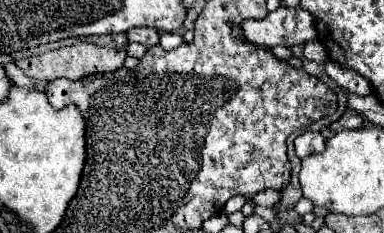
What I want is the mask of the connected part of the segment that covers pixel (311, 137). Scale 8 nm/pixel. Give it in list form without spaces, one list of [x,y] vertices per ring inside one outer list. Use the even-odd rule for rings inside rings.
[[[306,130],[304,134],[300,134],[300,136],[294,140],[296,156],[298,156],[298,158],[306,158],[306,156],[310,156],[310,154],[314,154],[314,152],[324,150],[324,144],[326,144],[326,140],[322,138],[320,132],[310,132],[310,130]]]

